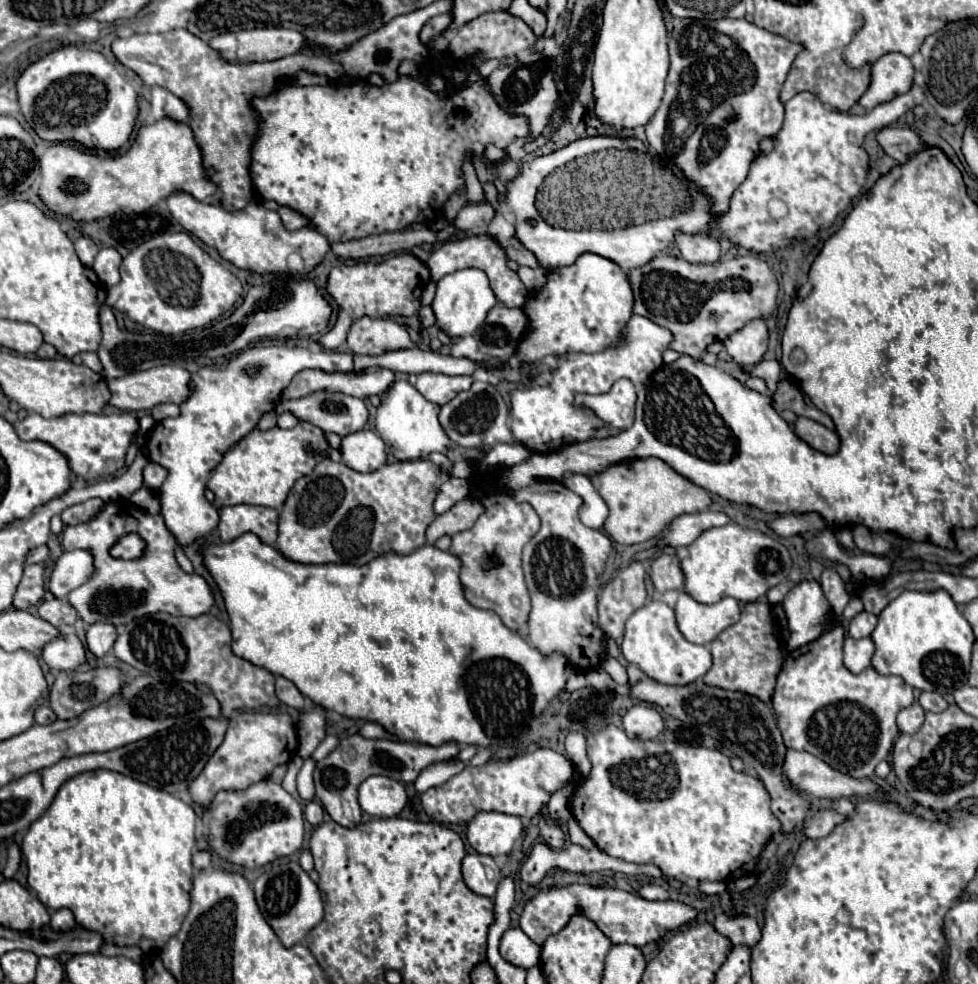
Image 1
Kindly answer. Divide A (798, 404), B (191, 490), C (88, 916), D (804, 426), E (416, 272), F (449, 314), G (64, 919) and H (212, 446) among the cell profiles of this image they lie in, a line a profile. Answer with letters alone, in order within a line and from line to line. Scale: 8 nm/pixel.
A
B H
C
D
E
F
G

